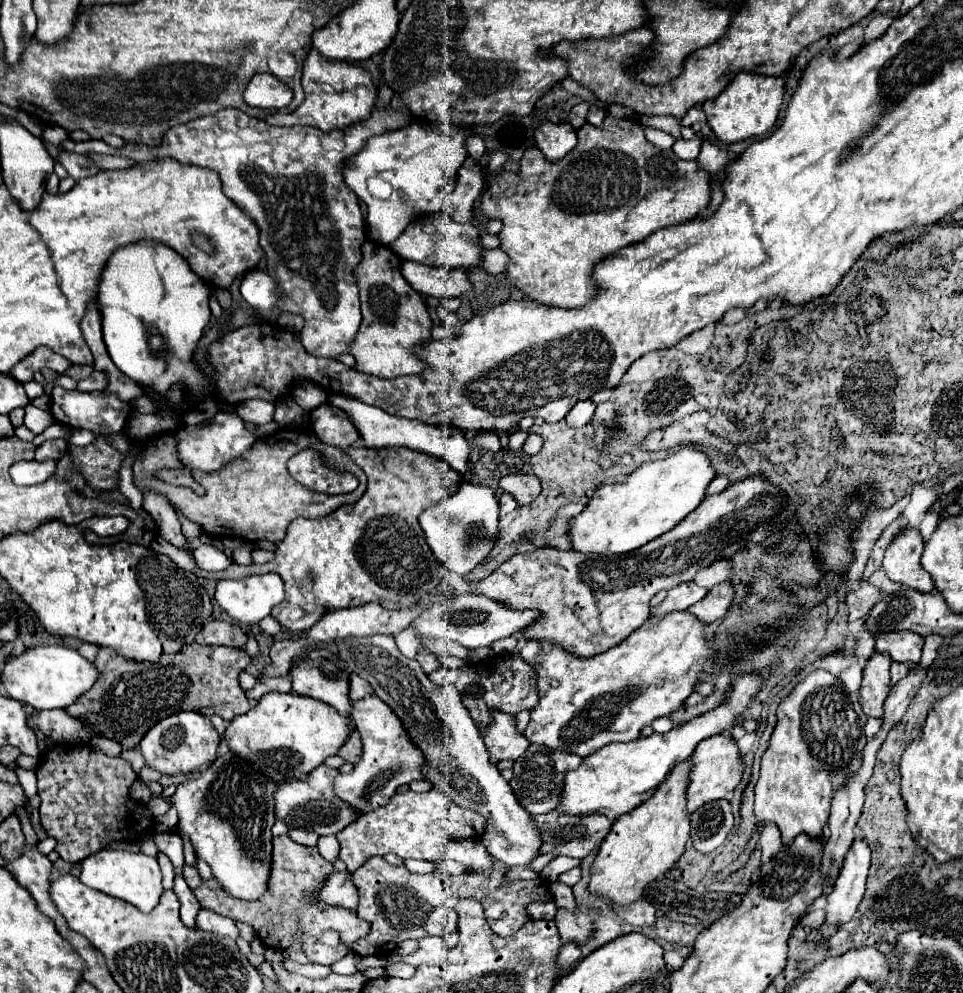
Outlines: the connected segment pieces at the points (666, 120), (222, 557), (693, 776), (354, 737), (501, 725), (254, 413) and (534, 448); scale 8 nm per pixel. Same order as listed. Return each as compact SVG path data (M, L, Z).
M639 116L639 120L643 126L659 128L659 130L671 134L675 140L681 138L681 118L675 118L675 116Z
M203 544L197 550L193 550L193 558L195 558L197 566L205 572L221 572L221 570L227 570L233 564L231 558L225 552L217 550L209 544Z
M729 734L705 738L703 742L699 742L699 746L695 748L689 760L691 760L691 766L689 766L689 786L687 786L687 812L695 812L695 808L711 800L727 798L741 782L743 762L739 758L737 744Z
M351 730L351 734L345 740L345 744L339 748L337 756L341 756L345 762L351 762L351 764L359 762L359 758L361 758L361 744L359 744L359 732L357 730Z
M493 710L493 724L489 728L481 728L481 736L491 754L491 762L517 760L529 746L527 738L517 734L515 718L499 710Z
M245 400L239 404L239 418L255 426L267 424L273 420L273 402L269 400Z
M529 432L527 440L525 440L525 444L523 444L523 452L529 454L529 456L533 456L533 454L539 452L541 446L543 446L543 438L541 438L539 434L535 434L535 432Z

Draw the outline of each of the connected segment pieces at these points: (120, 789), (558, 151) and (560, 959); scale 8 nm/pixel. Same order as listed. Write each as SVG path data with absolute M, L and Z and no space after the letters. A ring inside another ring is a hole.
M53 744L41 754L37 778L41 826L57 838L55 850L67 862L81 862L115 840L135 842L143 830L153 830L151 820L139 814L141 804L129 796L129 786L137 774L121 756L109 758L89 746Z
M569 122L563 124L543 124L535 130L535 142L539 146L539 150L543 150L545 158L549 162L561 160L563 156L567 156L567 152L571 152L571 148L575 148L577 144L577 132L573 130L573 126Z
M565 944L561 947L557 957L557 965L564 974L569 972L570 967L575 966L581 956L580 947L575 944Z

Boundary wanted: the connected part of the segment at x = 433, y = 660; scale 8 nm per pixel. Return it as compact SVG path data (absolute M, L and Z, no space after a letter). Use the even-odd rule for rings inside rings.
M417 656L417 662L421 664L425 674L431 674L433 670L437 670L441 666L441 662L437 660L437 656Z

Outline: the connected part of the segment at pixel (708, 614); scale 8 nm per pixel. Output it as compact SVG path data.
M725 580L725 582L717 584L717 586L713 586L707 592L707 596L703 600L699 600L697 604L693 604L687 612L697 616L697 620L701 620L703 624L711 624L711 622L725 616L725 612L731 606L731 598L733 598L733 588Z

